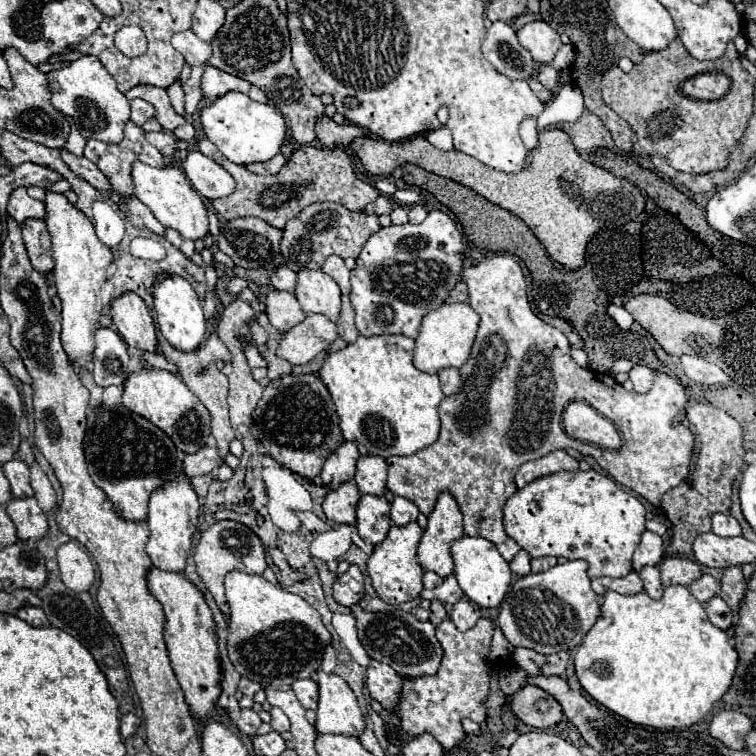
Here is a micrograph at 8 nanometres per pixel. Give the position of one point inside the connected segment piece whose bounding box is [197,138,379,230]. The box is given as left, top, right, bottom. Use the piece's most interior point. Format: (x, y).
(312, 174)

